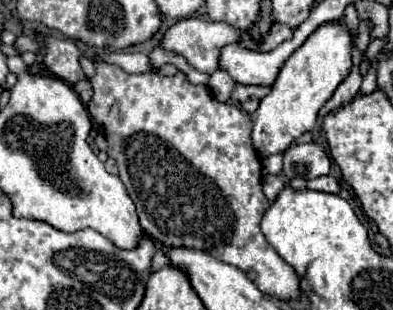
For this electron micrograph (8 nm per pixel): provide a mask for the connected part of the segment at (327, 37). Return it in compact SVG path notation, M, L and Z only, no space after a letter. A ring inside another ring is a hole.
M325 23L283 63L271 93L265 95L251 115L251 141L261 157L283 153L295 139L311 131L317 123L319 109L333 95L351 69L351 35L341 23Z

